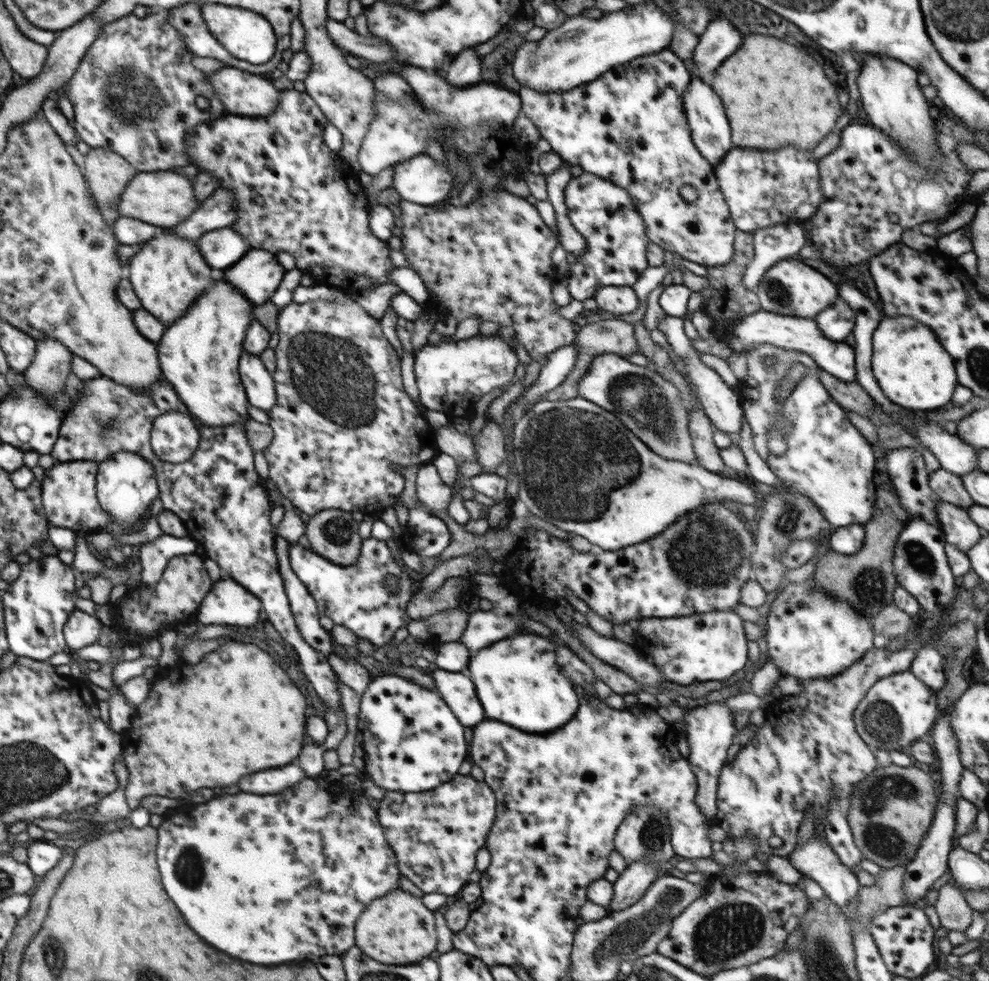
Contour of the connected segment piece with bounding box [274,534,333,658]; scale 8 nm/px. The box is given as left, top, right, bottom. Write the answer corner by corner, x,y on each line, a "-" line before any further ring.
275,535
274,549
279,564
279,572
289,598
296,627
298,627
306,643
310,643
314,649
322,651
322,654
328,658
333,652
331,634
320,625
320,615
314,597
310,595
308,589
290,566
288,546
289,543
282,536

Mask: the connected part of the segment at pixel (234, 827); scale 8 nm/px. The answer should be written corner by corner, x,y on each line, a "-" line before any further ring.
316,778
300,779
294,788
288,788
280,794
272,796
258,796
258,794
230,794
222,798
212,798
197,806
195,803
186,803
175,810
174,815
165,817
157,828
157,864
161,875
161,882
168,892
168,896
178,904
182,916
186,916
186,924
202,936
202,940
214,944
214,948
242,958
252,964
280,964
290,960
318,960
326,955
341,956
355,945
355,926
358,917
366,909
366,905
374,898
378,898
394,889
398,889
400,870
392,846
388,844
384,830
378,820
377,812
368,804
368,798
362,794
362,789
344,790
338,795
332,794
328,785
320,786

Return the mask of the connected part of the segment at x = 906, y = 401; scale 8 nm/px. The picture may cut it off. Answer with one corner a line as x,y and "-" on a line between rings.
908,315
882,319
873,333
874,376
890,400
912,411
932,411
951,402
954,388
958,386
954,360
938,342
938,336
929,326

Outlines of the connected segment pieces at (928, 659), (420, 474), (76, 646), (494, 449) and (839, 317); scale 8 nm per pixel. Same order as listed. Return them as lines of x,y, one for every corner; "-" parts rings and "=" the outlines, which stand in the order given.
936,646
918,649
916,657
910,663
910,672
913,672
932,691
940,691
947,684
944,672
944,657
=
432,462
419,467
415,478
416,496
429,510
448,510
452,486
444,484
=
76,609
66,621
63,633
67,646
76,651
98,642
102,636
102,630
104,625
98,622
98,618
=
487,420
478,433
473,437
478,454
478,463
490,473
495,468
507,461
507,450
505,447
505,436
496,420
=
839,296
830,308
819,312
814,319
818,330
829,340
843,342
854,329
856,314

